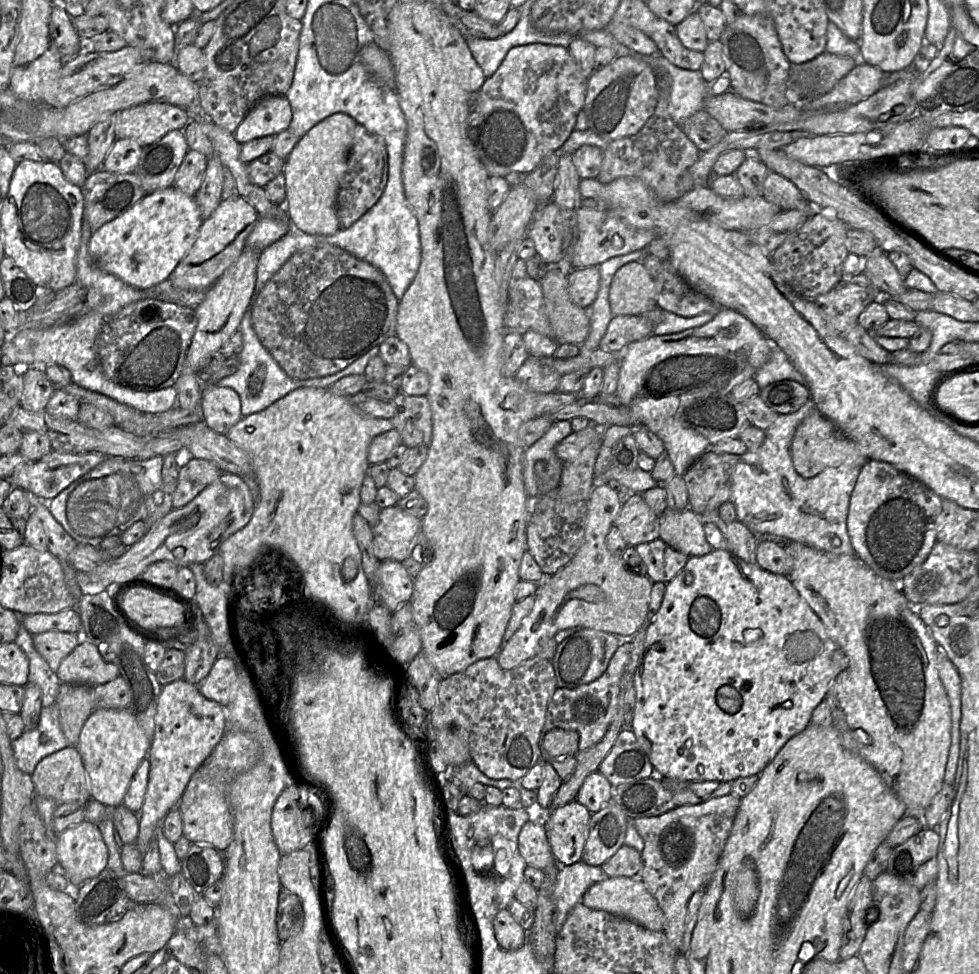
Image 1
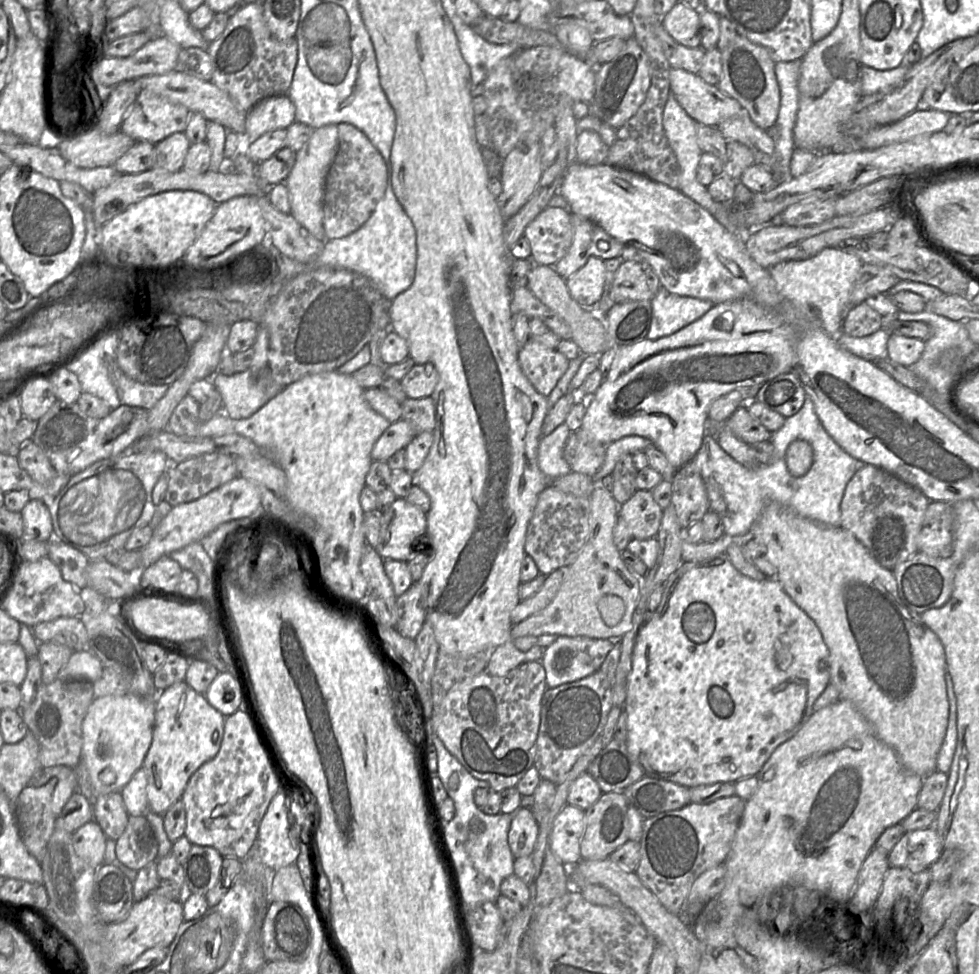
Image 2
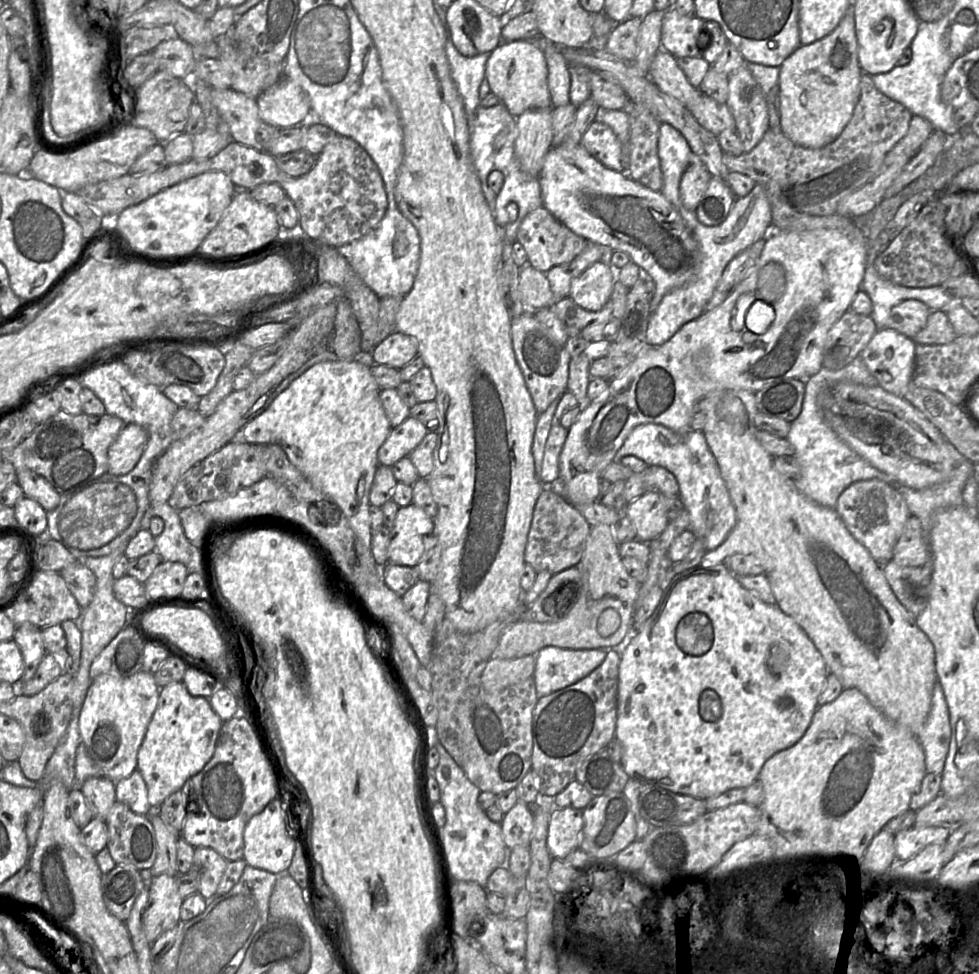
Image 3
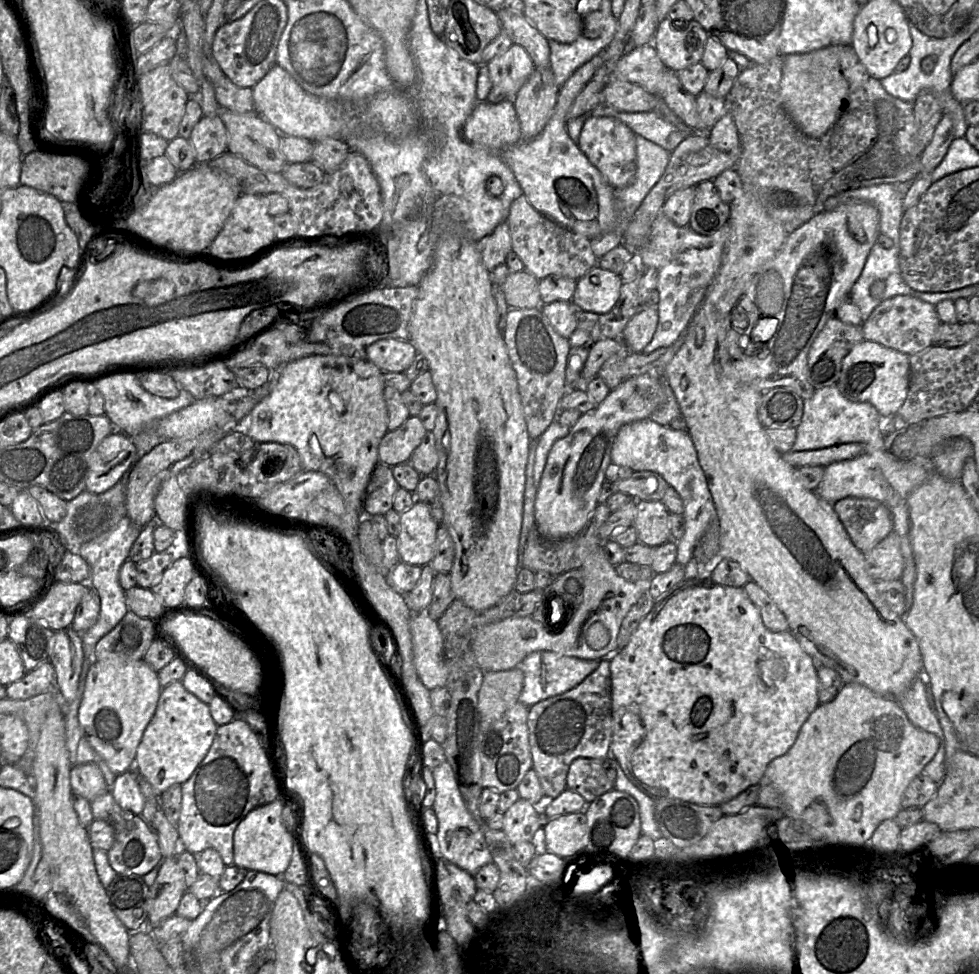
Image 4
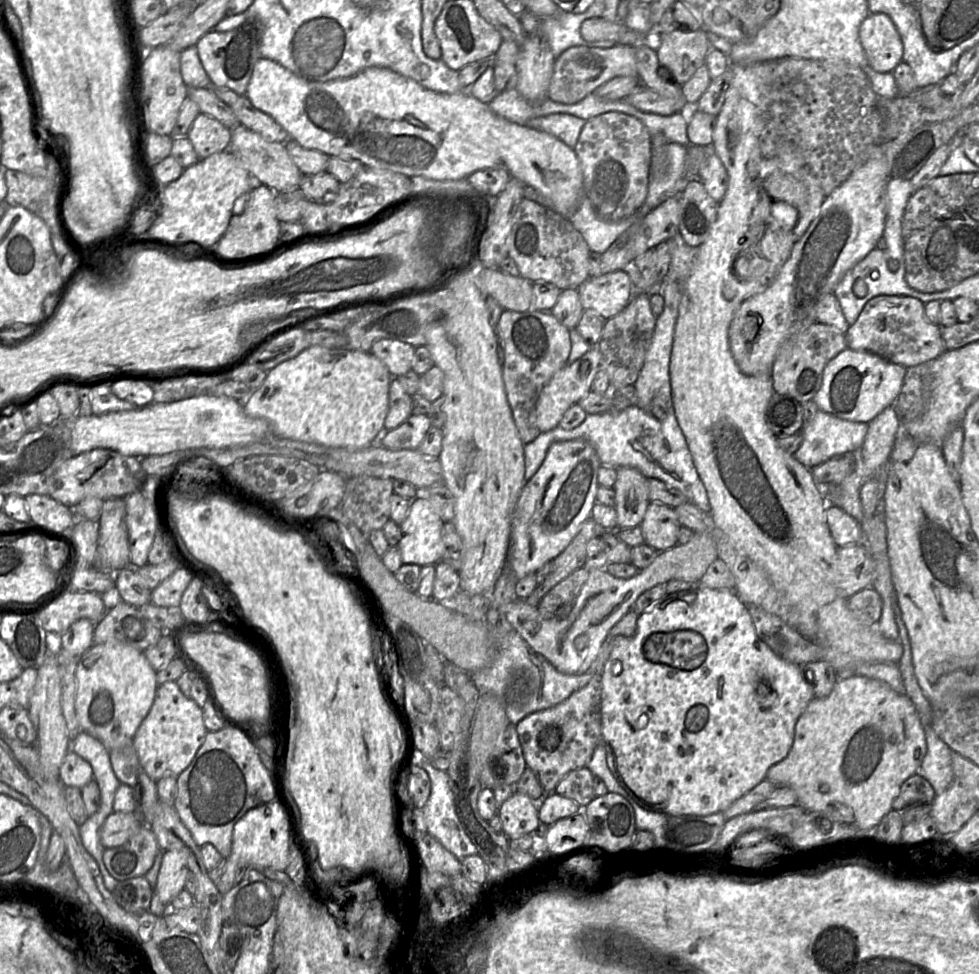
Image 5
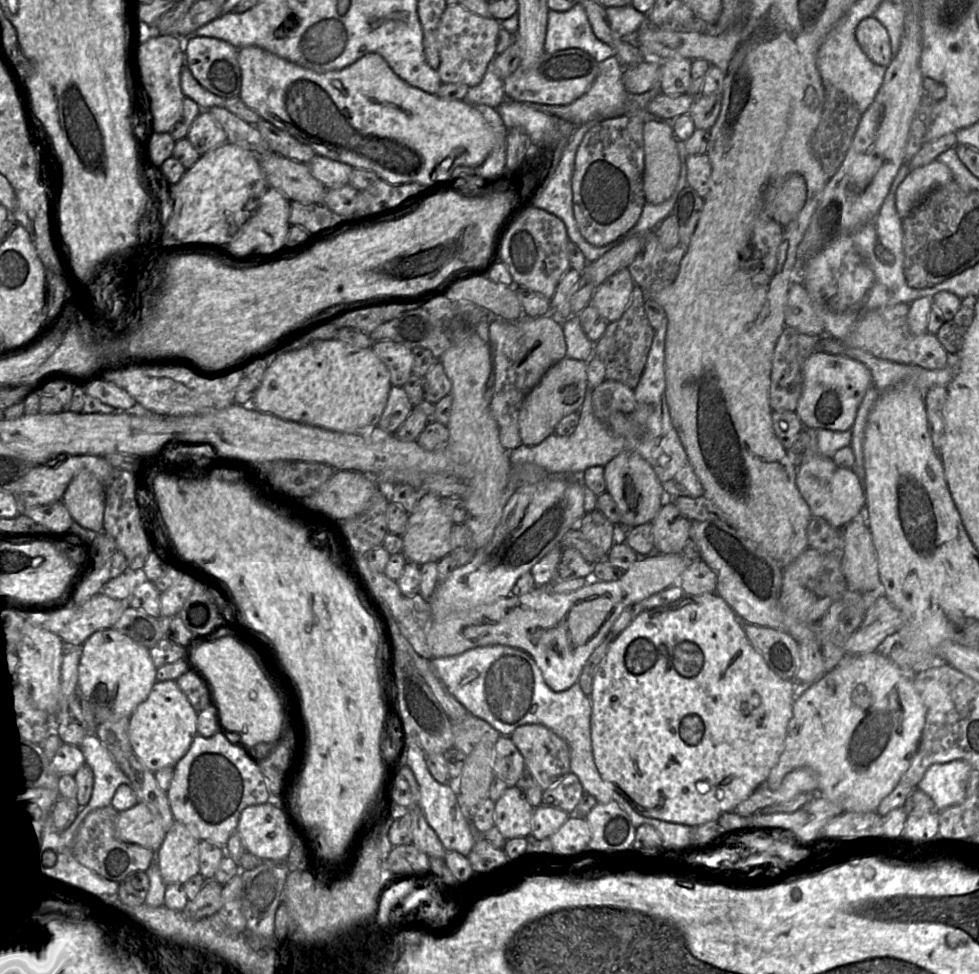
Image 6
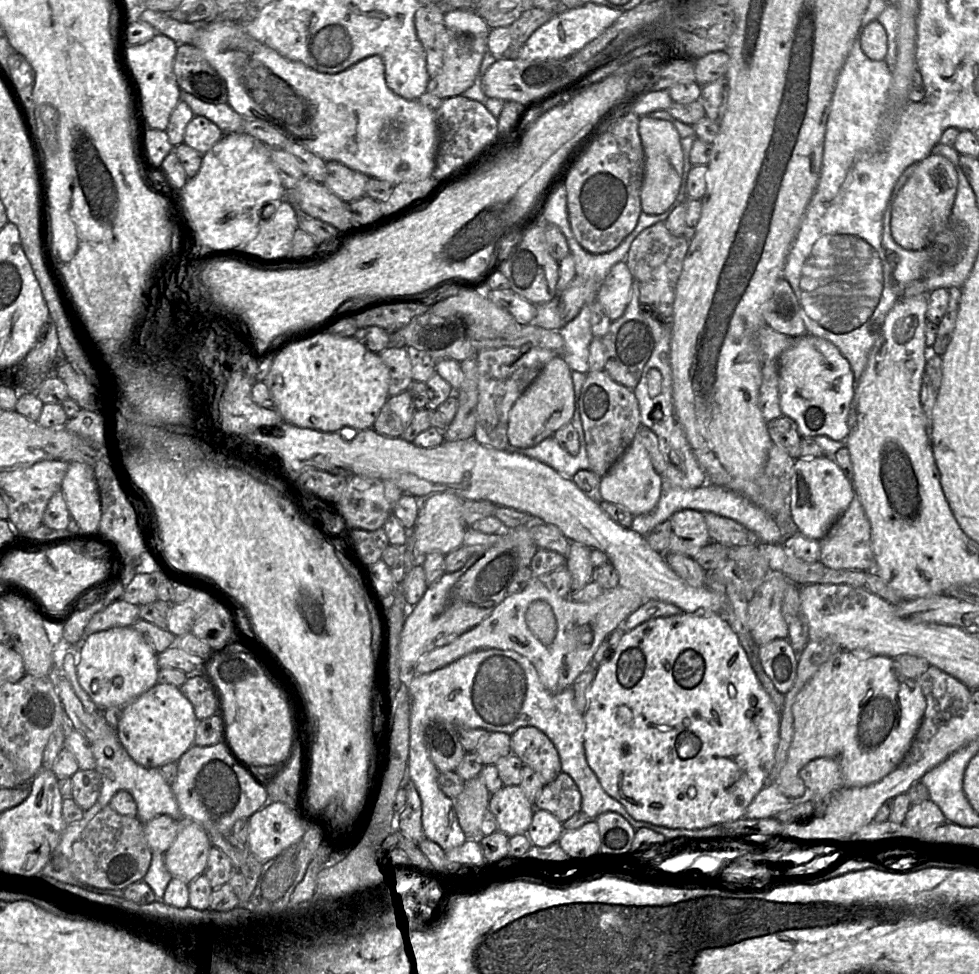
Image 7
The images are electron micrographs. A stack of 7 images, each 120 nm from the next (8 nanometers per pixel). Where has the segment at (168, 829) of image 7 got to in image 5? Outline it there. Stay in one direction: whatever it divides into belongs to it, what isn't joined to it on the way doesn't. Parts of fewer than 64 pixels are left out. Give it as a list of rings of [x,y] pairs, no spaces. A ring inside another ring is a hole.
[[[113,811],[100,831],[100,842],[104,848],[113,848],[126,843],[143,825],[138,812]]]

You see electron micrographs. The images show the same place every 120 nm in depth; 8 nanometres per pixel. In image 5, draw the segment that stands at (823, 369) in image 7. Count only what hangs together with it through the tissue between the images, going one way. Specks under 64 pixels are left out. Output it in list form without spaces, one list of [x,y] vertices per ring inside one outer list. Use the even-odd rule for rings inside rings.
[[[845,349],[828,362],[822,385],[812,399],[818,410],[852,422],[869,423],[885,408],[894,405],[904,383],[907,368],[877,354]]]

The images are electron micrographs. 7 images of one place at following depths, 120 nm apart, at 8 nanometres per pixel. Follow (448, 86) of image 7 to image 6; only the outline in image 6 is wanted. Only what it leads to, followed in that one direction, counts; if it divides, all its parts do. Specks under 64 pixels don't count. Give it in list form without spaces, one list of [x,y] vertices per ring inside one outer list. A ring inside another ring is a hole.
[[[460,4],[447,6],[438,27],[437,39],[440,52],[440,66],[437,73],[441,82],[463,83],[469,87],[479,84],[488,64],[496,57],[496,42],[501,22],[468,11]]]

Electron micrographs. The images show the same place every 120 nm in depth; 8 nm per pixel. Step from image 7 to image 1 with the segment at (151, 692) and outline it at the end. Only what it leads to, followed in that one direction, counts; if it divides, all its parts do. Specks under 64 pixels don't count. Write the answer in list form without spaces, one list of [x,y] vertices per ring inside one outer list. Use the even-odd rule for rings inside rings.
[[[183,678],[162,686],[155,715],[155,731],[148,751],[150,763],[148,786],[138,815],[139,834],[136,844],[145,857],[155,829],[178,803],[193,773],[211,754],[227,731],[227,711],[206,699],[197,685]]]

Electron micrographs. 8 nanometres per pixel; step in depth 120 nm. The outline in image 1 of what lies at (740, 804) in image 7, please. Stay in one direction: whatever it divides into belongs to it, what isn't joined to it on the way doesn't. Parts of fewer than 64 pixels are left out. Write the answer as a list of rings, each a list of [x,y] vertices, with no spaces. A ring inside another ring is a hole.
[[[713,549],[706,555],[691,556],[682,570],[666,583],[660,609],[646,631],[644,651],[634,673],[636,702],[631,729],[659,779],[733,782],[741,777],[760,775],[786,742],[811,723],[813,710],[826,696],[834,678],[848,666],[848,657],[838,647],[789,577],[748,563],[727,549]]]

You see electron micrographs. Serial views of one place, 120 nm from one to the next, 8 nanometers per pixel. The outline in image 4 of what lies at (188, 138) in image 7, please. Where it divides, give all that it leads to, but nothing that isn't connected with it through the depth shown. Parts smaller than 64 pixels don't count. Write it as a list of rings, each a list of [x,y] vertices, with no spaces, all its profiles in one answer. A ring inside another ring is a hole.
[[[221,113],[212,117],[203,116],[194,126],[189,140],[195,149],[197,163],[208,163],[224,154],[228,149],[228,132],[221,118]]]

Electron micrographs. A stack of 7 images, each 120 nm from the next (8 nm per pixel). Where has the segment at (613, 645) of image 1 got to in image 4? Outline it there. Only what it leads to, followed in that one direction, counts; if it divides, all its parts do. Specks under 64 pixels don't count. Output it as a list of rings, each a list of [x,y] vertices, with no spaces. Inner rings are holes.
[[[550,651],[531,653],[519,665],[524,674],[524,684],[519,702],[530,708],[548,698],[572,690],[592,674],[599,664],[599,660],[584,660]]]

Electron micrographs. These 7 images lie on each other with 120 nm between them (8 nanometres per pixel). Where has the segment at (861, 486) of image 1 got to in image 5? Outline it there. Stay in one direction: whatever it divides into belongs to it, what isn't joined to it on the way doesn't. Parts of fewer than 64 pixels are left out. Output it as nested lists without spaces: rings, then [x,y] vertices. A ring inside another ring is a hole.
[[[828,505],[826,518],[831,536],[837,547],[843,548],[861,544],[862,529],[860,522],[842,508]]]

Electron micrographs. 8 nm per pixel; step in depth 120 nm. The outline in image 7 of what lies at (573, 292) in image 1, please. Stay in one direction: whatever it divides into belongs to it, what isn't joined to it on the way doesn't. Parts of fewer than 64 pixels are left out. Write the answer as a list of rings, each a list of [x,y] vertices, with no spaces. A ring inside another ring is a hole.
[[[624,261],[612,266],[597,294],[597,299],[606,314],[615,321],[619,319],[628,304],[633,276]]]

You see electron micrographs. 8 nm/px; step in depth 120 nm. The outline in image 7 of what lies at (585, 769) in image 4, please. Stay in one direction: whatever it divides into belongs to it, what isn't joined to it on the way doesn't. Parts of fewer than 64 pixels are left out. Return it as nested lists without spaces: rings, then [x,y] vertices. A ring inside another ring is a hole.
[[[561,772],[555,780],[544,786],[534,807],[551,813],[563,823],[581,811],[582,798],[573,779]]]

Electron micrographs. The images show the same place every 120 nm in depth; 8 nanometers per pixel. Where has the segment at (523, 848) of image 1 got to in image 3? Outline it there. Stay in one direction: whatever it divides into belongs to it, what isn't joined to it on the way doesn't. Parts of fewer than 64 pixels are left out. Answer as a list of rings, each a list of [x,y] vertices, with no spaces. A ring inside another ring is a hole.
[[[520,800],[508,811],[501,822],[502,836],[508,850],[529,846],[534,831],[532,807]]]

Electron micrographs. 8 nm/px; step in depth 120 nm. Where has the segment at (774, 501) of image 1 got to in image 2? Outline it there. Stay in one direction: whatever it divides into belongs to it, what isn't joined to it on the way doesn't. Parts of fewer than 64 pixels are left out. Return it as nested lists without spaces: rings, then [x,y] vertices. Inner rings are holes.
[[[806,396],[803,407],[793,416],[786,418],[784,425],[772,433],[771,443],[774,447],[774,461],[769,464],[759,464],[746,467],[734,460],[719,445],[715,437],[707,431],[702,445],[695,457],[690,461],[699,469],[704,481],[709,500],[709,511],[719,515],[722,520],[724,535],[738,536],[746,534],[760,516],[768,502],[776,501],[789,507],[796,513],[828,526],[841,526],[840,505],[845,488],[853,476],[866,464],[847,453],[827,432],[819,420],[814,403],[810,396]],[[802,439],[807,441],[813,449],[813,463],[809,471],[801,477],[793,476],[787,466],[786,454],[790,444]]]

